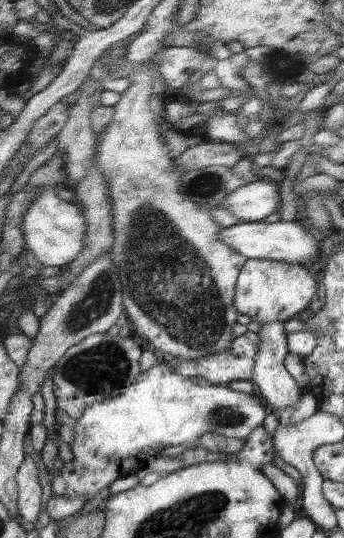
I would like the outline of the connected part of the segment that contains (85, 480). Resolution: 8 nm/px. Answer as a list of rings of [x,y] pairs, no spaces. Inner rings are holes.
[[[160,361],[158,365],[142,372],[138,381],[131,385],[121,396],[104,400],[87,407],[79,418],[75,418],[72,452],[74,459],[65,463],[62,469],[52,469],[52,492],[57,496],[82,496],[86,503],[103,488],[111,488],[115,480],[123,480],[132,468],[147,468],[147,460],[164,456],[167,448],[184,444],[187,448],[198,444],[202,432],[212,432],[242,438],[246,440],[249,433],[265,422],[268,407],[256,394],[236,391],[229,385],[208,385],[193,378],[182,377],[169,362]]]

